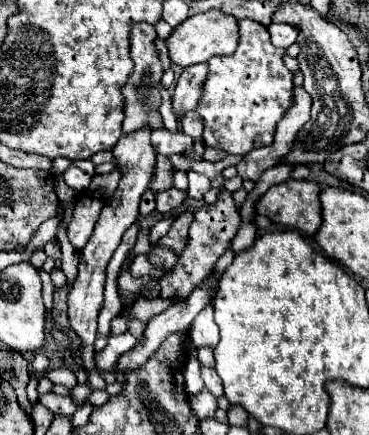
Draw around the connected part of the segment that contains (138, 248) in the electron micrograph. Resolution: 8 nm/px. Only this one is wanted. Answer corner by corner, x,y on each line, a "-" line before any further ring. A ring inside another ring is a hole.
149,228
140,230
137,241
135,243
135,254
147,254
151,251
152,246
149,242

